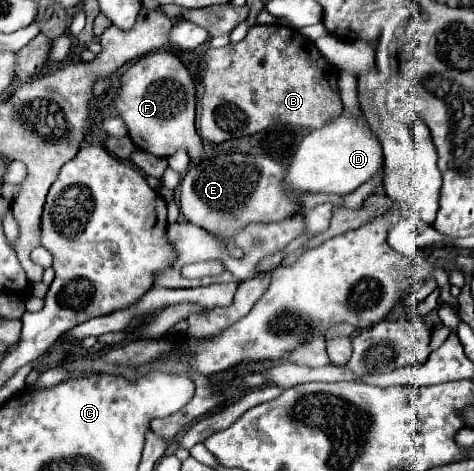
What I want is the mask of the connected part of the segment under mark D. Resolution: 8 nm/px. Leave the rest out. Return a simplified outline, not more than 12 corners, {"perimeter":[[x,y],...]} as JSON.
{"perimeter":[[339,73],[343,113],[305,135],[285,179],[347,195],[381,171],[381,139]]}

